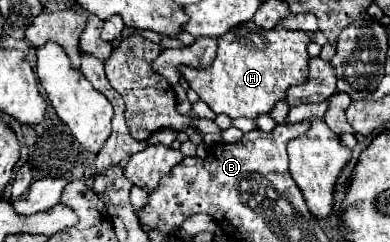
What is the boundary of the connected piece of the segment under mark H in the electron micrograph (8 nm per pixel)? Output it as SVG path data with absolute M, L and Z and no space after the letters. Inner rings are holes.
M248 20L244 24L236 24L230 32L218 38L218 54L212 66L180 66L178 70L212 112L228 114L230 118L256 118L258 114L270 112L274 102L286 96L288 86L302 84L306 80L308 42L306 32L302 30L288 30L282 24L276 24L272 30L264 30Z

